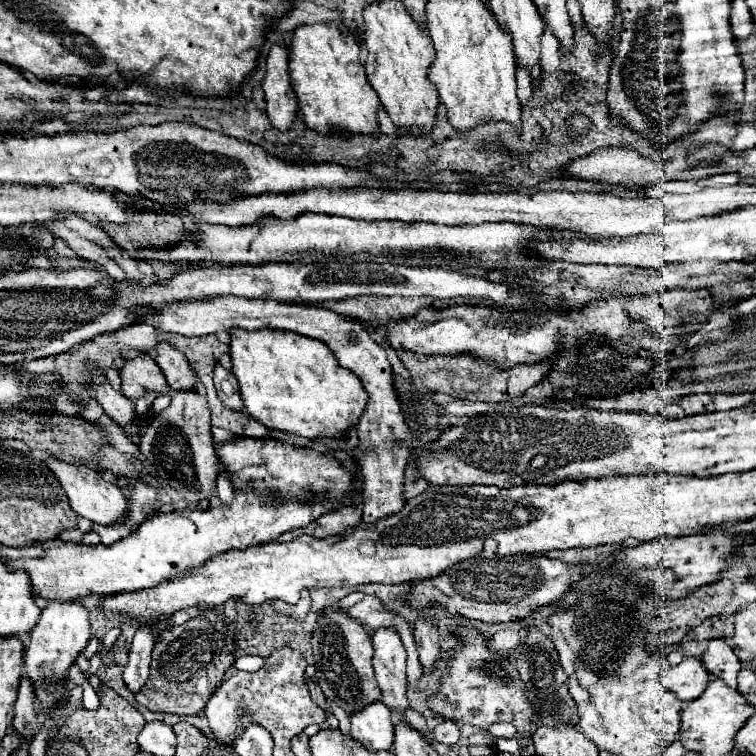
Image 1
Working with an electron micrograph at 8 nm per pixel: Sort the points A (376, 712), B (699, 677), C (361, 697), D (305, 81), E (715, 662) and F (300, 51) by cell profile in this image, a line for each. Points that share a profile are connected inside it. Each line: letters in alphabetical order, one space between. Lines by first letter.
A
B
C
D F
E

